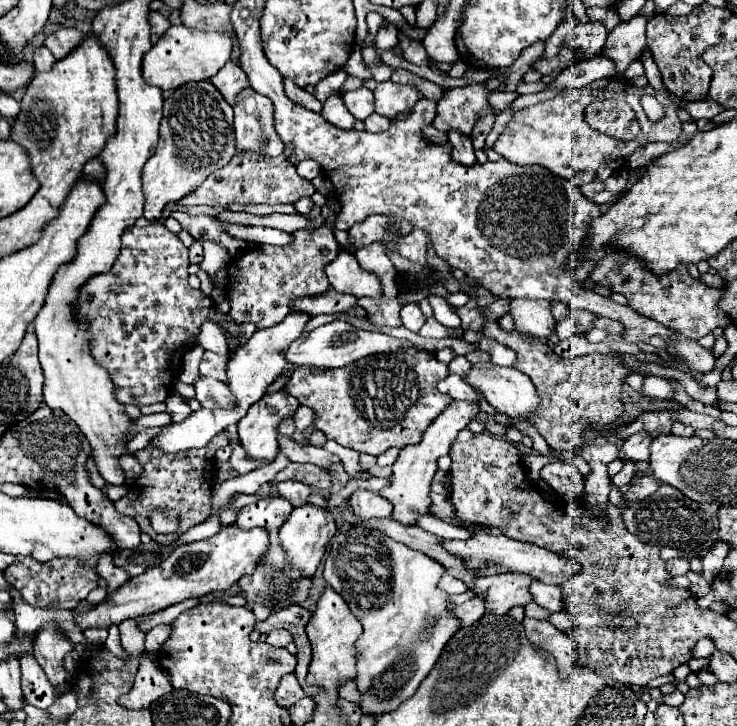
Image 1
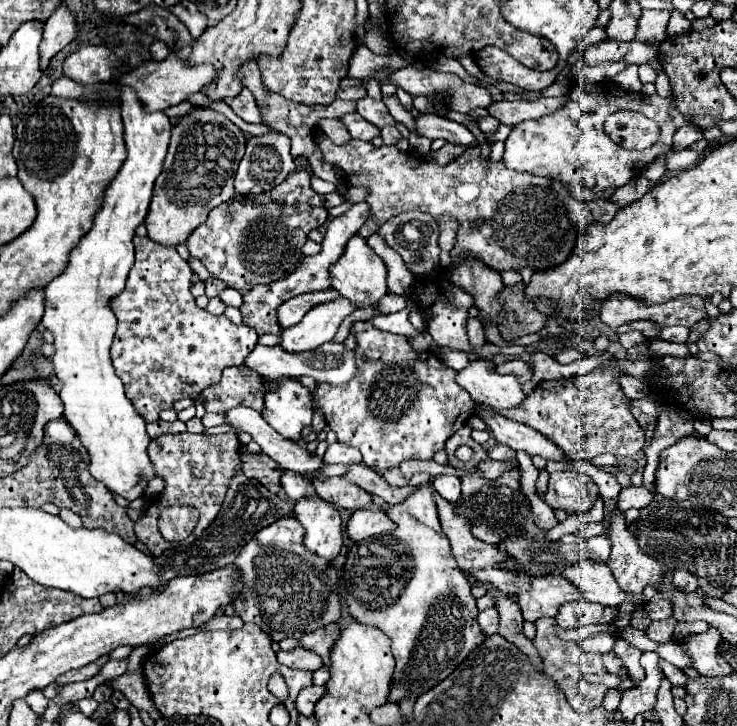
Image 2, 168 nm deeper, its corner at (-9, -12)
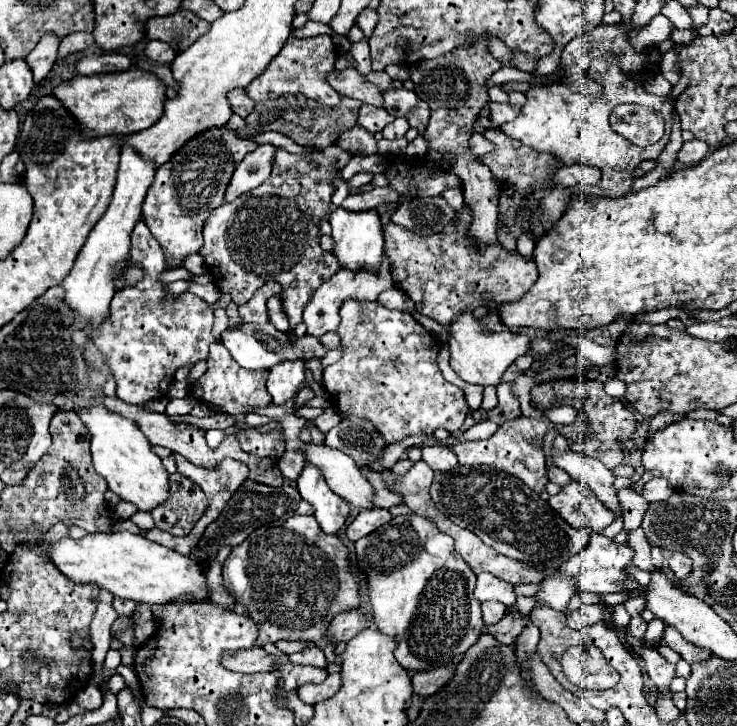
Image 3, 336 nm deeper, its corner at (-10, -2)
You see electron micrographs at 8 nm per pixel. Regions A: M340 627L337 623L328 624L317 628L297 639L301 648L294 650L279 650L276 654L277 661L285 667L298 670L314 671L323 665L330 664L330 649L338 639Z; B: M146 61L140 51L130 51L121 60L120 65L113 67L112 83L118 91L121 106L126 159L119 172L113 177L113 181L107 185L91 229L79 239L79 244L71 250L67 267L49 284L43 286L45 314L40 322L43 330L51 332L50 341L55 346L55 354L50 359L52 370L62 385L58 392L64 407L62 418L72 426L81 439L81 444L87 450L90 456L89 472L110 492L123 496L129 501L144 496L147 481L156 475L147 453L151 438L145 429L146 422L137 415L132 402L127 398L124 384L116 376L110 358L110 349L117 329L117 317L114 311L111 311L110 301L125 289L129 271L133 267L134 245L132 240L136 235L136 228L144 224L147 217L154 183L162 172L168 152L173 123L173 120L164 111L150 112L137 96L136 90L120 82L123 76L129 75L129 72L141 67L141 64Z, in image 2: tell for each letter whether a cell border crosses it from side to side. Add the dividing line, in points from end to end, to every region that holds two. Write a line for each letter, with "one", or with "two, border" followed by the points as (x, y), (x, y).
A: two, border (301, 647), (313, 651), (324, 664)
B: one

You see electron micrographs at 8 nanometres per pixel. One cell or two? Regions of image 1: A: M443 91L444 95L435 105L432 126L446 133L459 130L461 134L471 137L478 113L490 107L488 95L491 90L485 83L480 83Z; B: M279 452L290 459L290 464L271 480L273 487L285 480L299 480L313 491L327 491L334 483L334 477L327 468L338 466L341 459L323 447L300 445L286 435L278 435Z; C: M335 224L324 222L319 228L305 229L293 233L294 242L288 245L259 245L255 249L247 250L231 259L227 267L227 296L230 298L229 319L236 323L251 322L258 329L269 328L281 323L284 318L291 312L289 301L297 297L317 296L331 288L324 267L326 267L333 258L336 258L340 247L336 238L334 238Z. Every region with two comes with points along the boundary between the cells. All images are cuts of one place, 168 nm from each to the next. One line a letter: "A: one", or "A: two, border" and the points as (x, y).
A: one
B: two, border (291, 461), (309, 462), (326, 469)
C: one

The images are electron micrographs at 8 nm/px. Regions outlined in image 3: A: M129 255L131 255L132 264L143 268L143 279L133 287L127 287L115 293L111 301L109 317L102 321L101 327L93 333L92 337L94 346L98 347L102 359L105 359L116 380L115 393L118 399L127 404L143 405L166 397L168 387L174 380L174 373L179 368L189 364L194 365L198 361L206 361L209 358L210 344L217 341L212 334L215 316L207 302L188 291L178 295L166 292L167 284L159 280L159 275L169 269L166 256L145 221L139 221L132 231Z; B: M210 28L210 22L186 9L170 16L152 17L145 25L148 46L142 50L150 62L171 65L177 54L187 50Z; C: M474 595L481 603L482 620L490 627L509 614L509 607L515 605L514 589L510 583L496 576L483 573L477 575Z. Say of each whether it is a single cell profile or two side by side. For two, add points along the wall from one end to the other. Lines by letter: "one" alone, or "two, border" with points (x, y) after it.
A: one
B: two, border (146, 40), (158, 39), (165, 41), (176, 54)
C: two, border (480, 602), (496, 600), (501, 601), (508, 607)

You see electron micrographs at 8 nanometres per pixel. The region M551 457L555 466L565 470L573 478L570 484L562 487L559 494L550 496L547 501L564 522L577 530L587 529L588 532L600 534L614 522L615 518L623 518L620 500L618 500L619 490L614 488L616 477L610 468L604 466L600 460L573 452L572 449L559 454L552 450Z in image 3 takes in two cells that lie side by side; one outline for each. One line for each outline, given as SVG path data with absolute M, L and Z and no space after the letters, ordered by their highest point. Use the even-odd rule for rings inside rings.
M572 449L562 453L551 451L553 463L565 470L573 481L585 482L594 492L596 498L615 512L615 518L623 518L623 511L618 500L618 491L614 488L615 475L600 460L585 454L573 452Z
M572 481L562 487L559 494L549 498L548 505L577 530L600 534L615 520L615 512L606 508L585 482Z

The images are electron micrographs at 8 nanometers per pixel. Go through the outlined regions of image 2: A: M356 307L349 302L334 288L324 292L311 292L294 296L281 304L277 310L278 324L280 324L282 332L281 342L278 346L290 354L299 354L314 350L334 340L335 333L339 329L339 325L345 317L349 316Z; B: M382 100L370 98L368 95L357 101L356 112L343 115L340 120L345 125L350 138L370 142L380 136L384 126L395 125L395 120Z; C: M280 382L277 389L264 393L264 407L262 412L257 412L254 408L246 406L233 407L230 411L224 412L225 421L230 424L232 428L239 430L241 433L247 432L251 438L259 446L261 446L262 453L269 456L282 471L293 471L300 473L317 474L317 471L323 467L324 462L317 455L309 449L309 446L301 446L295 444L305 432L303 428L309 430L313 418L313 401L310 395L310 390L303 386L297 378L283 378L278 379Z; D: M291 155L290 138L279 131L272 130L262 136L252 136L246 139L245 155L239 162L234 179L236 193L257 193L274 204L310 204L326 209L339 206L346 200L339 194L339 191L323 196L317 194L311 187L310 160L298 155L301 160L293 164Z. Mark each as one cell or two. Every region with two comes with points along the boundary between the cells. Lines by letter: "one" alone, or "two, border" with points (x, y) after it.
A: two, border (342, 297), (318, 303), (298, 322), (282, 329)
B: two, border (356, 111), (368, 121), (379, 129)
C: two, border (260, 412), (260, 415), (284, 438), (293, 441)
D: two, border (296, 164), (282, 181), (265, 190), (261, 196)

